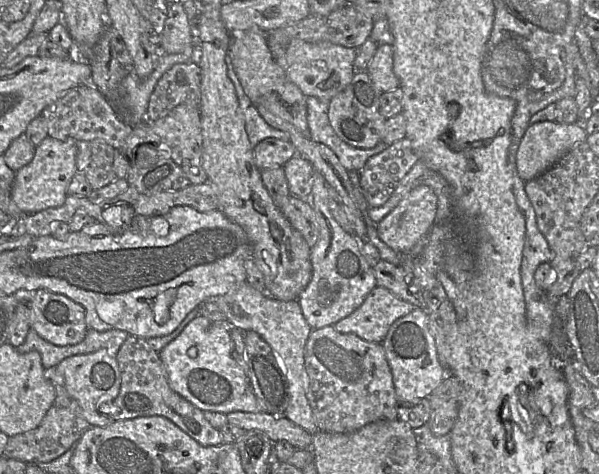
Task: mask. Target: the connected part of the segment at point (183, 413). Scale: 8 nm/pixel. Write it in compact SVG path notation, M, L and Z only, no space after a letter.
M129 335L115 357L121 374L120 390L112 402L101 404L100 412L113 421L159 415L171 420L202 446L218 446L224 443L220 430L207 421L204 411L171 389L159 353L146 339Z

